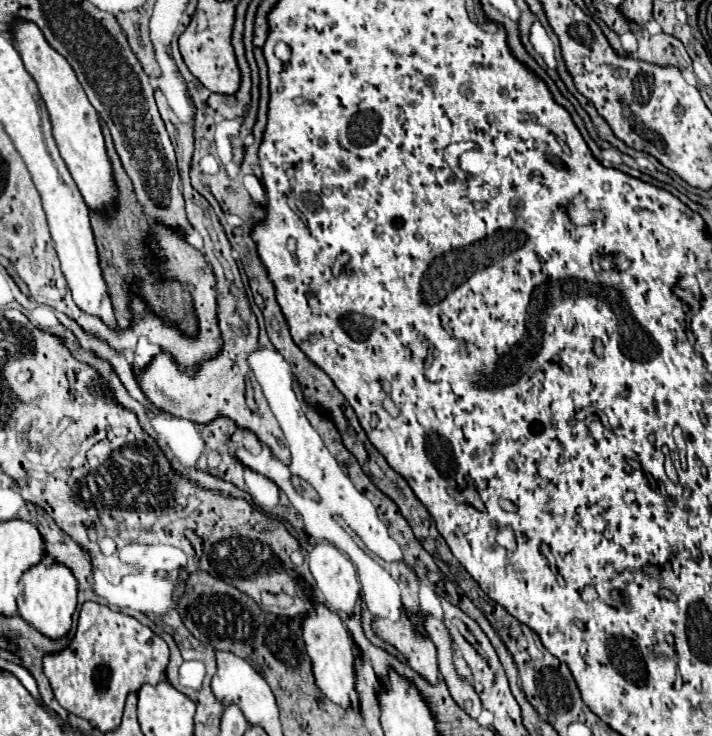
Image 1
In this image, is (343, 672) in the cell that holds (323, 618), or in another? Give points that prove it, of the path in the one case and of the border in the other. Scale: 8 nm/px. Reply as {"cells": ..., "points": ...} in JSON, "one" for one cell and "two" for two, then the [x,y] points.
{"cells":"one","points":[[329,646]]}

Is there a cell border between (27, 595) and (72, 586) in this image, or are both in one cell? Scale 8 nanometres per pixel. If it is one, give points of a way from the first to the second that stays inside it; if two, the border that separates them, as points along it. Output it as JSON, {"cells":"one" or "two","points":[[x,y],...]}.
{"cells":"one","points":[[64,595]]}

